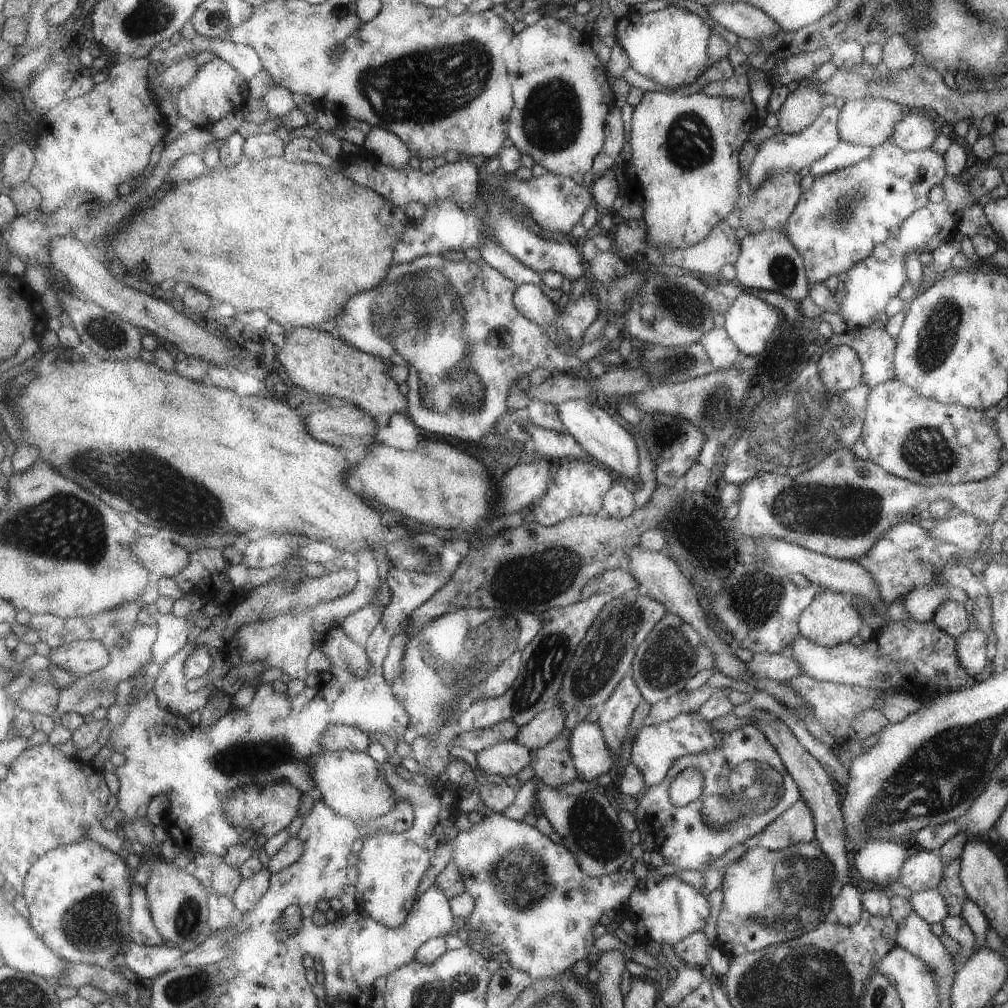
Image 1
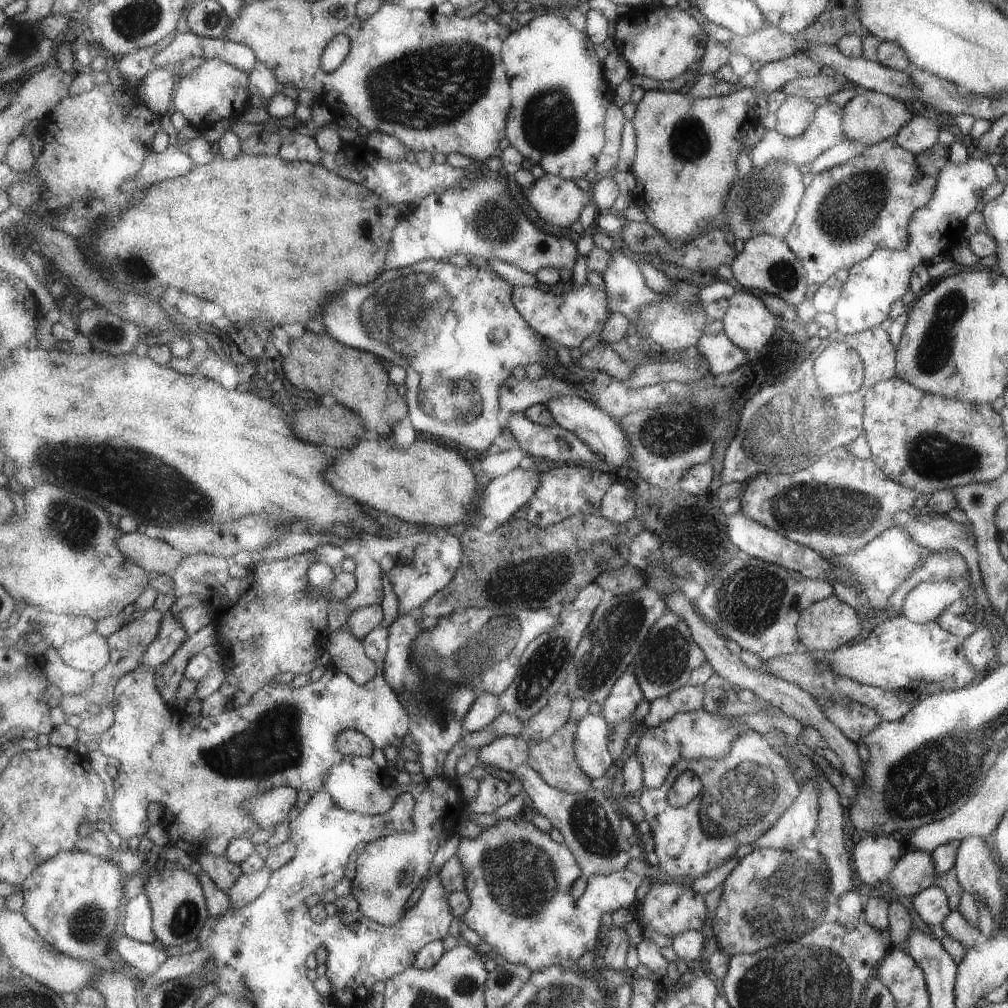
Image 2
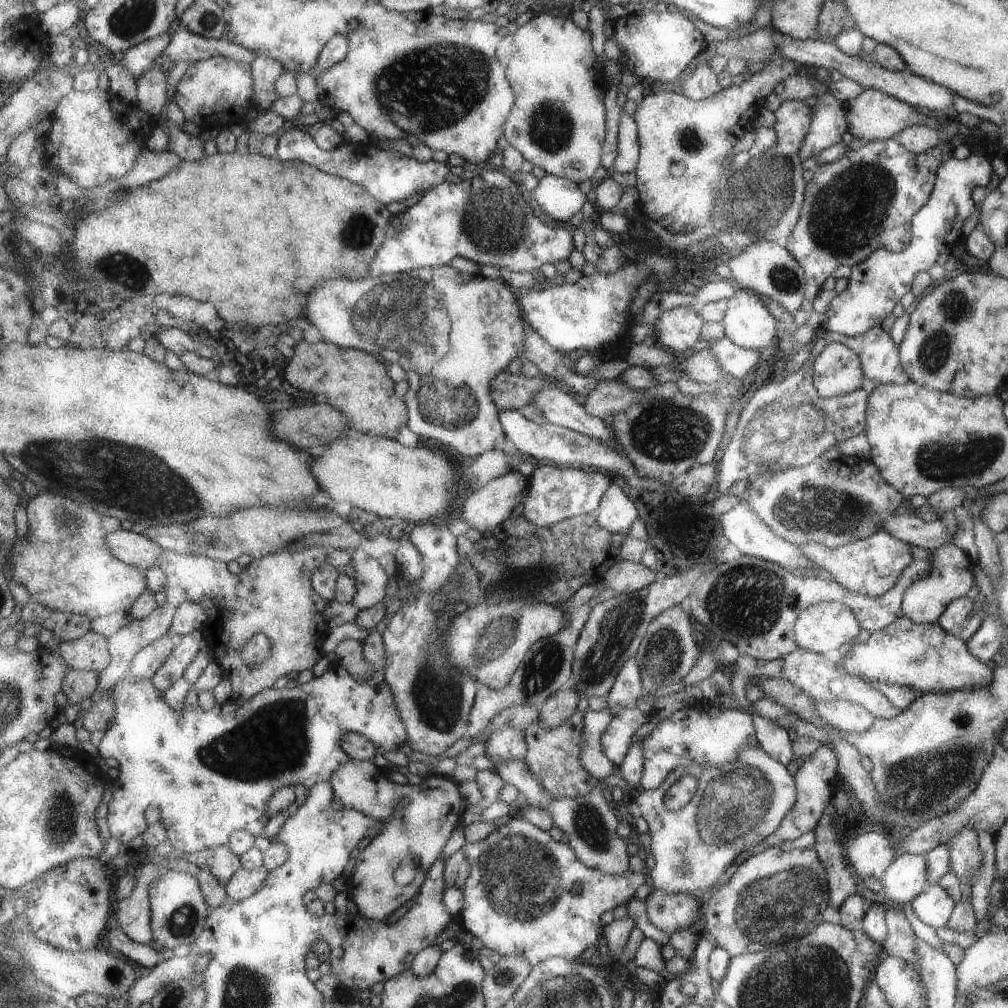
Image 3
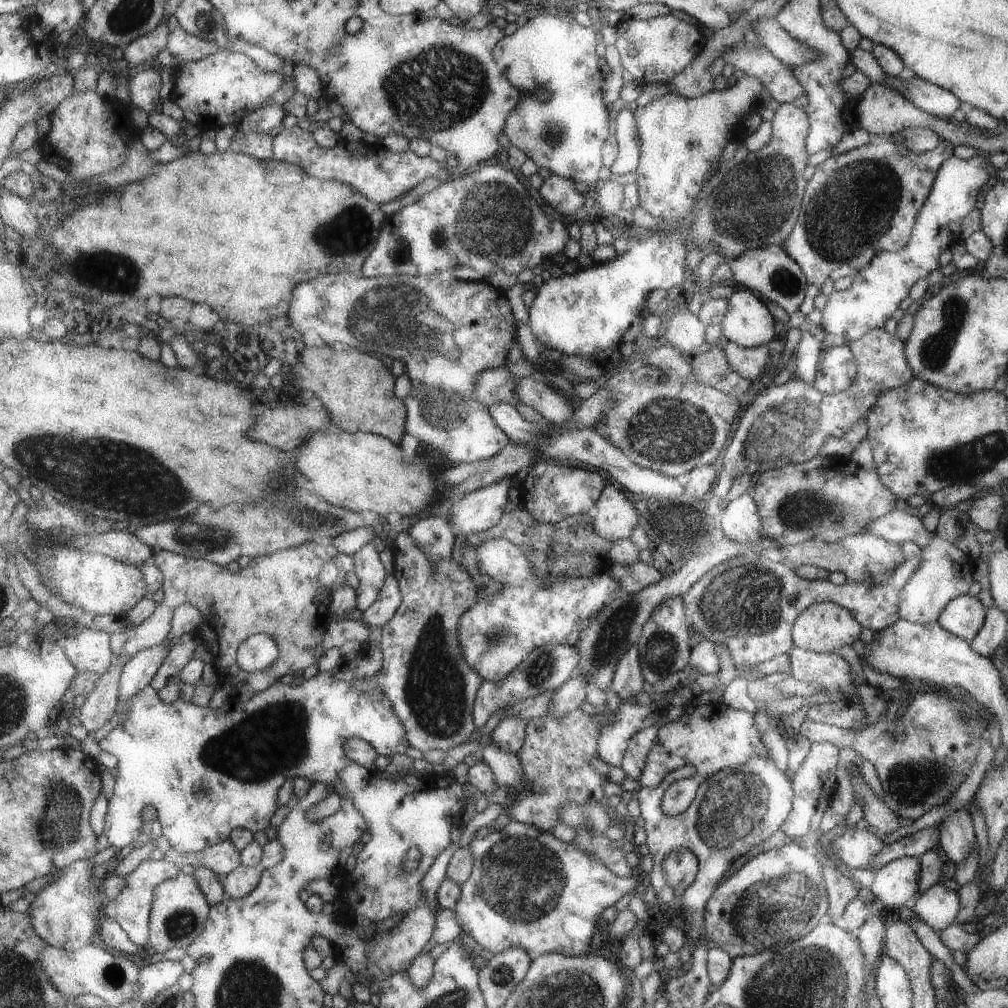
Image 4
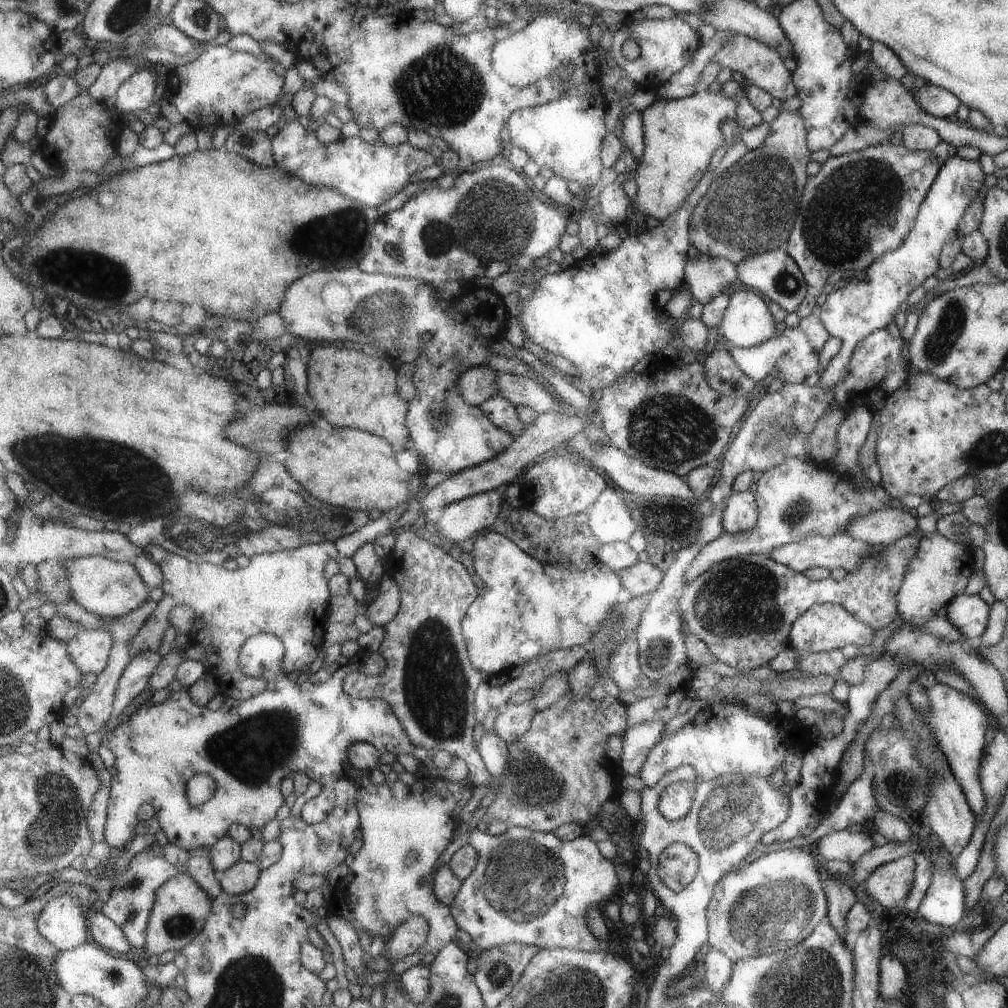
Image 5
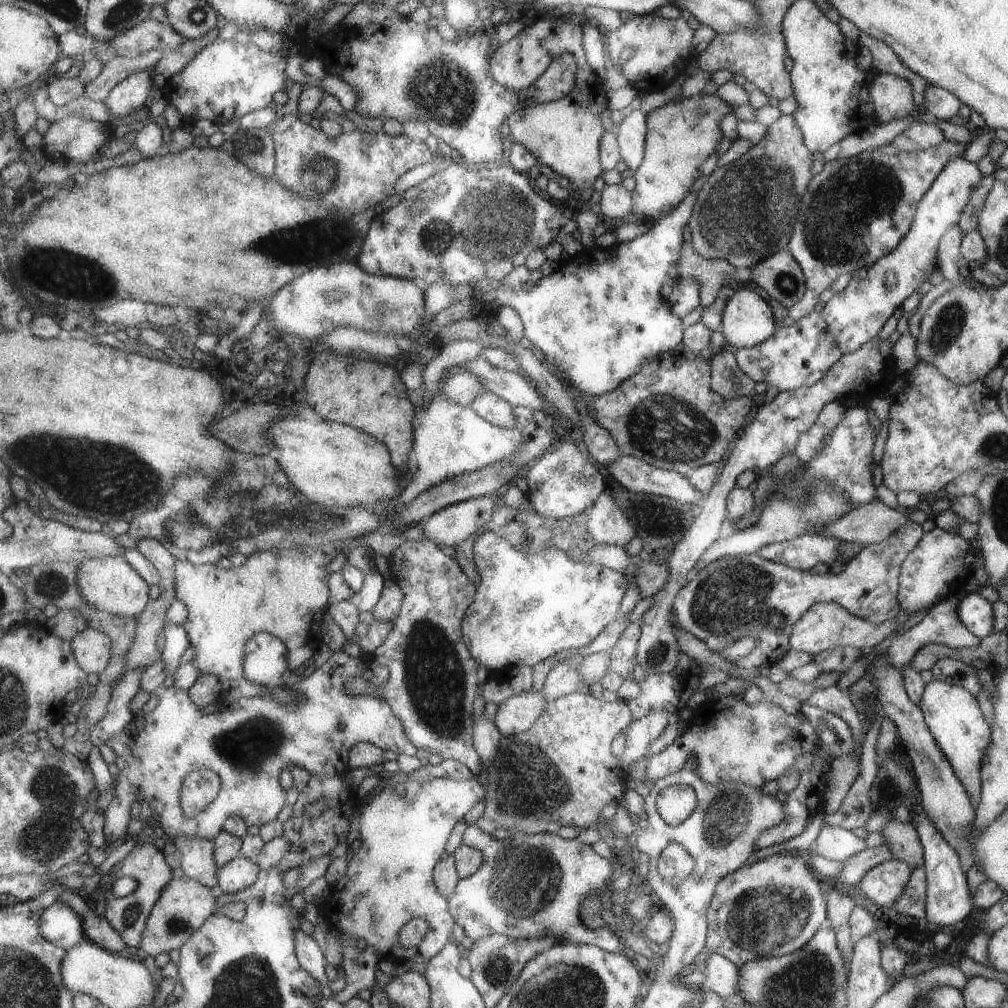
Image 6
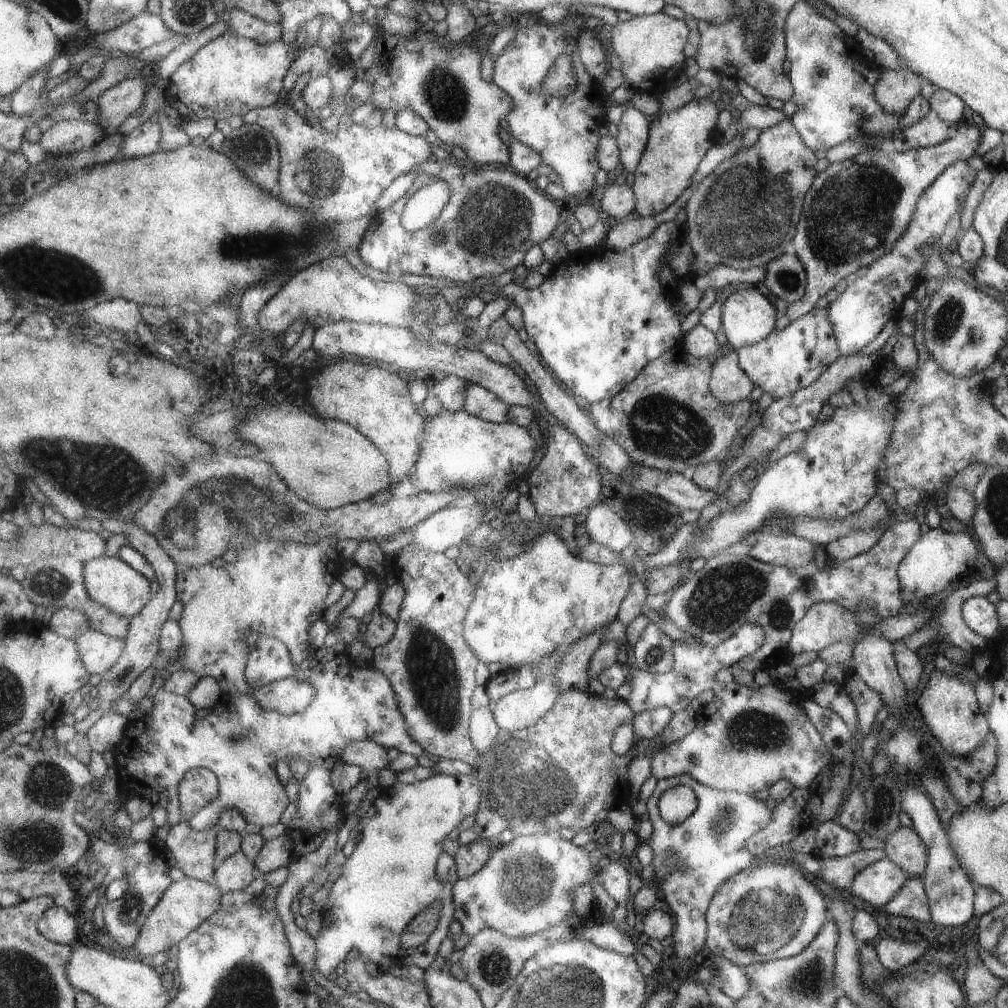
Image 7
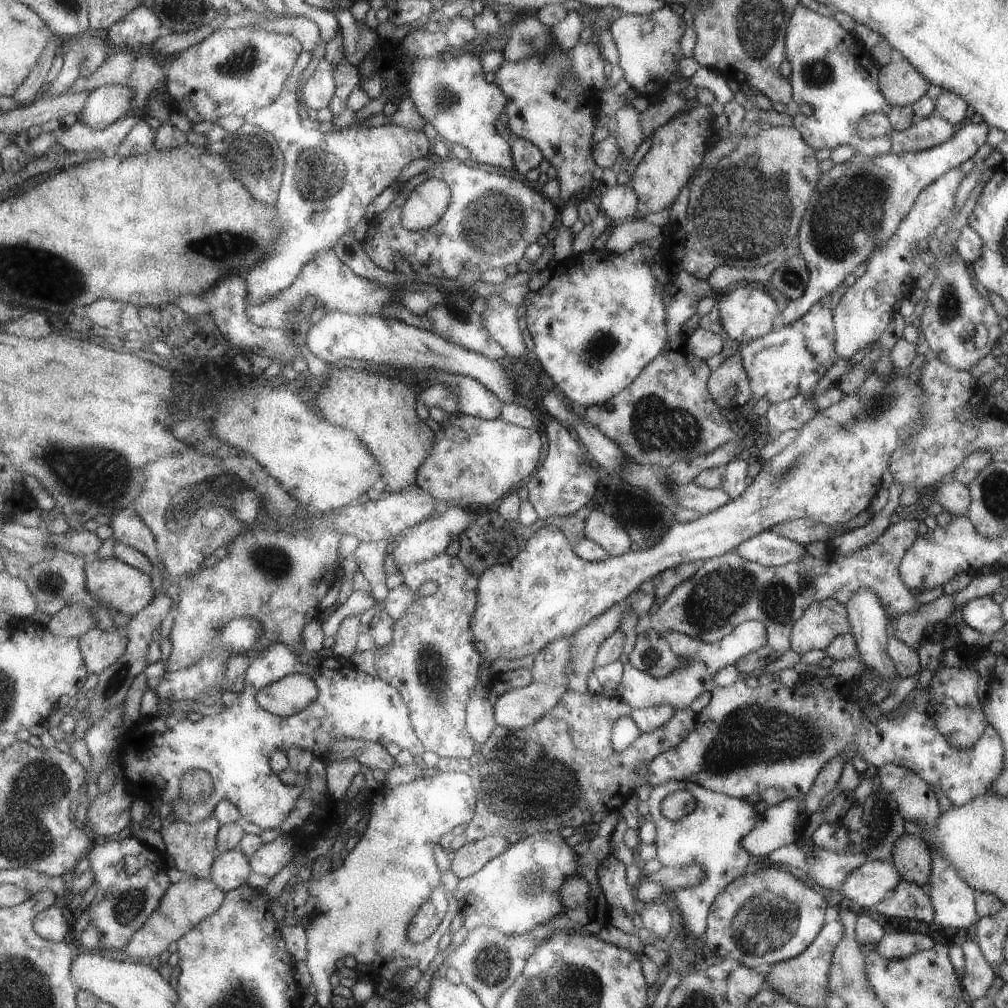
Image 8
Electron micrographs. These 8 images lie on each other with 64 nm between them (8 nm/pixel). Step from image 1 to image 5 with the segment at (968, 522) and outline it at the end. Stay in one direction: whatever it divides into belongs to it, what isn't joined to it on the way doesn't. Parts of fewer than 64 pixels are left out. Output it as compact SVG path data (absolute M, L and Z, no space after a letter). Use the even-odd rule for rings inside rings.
M889 506L885 510L855 518L849 522L843 536L851 536L873 546L889 546L899 538L915 534L917 530L917 516L913 512Z

